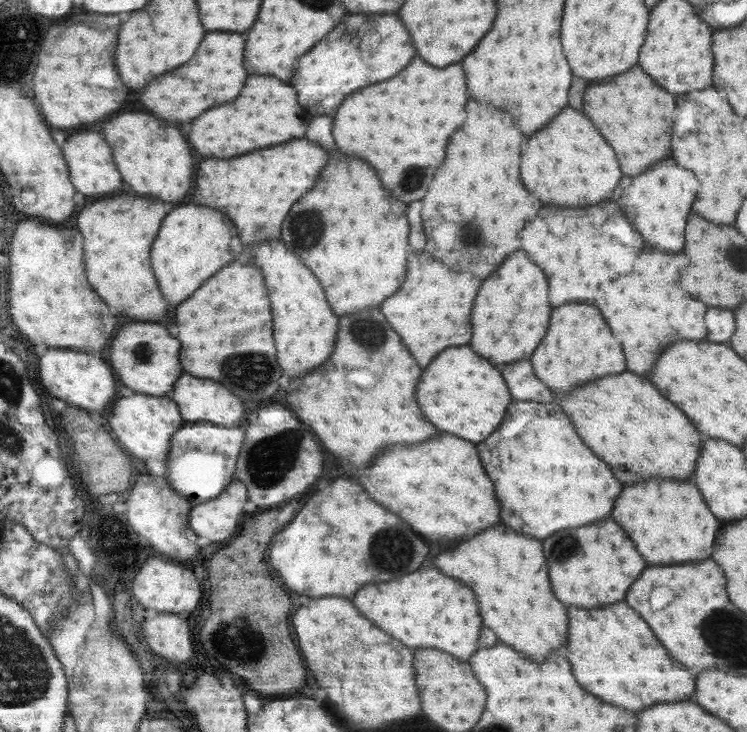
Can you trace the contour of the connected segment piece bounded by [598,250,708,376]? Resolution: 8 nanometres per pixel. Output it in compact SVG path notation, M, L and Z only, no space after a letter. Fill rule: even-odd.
M644 252L634 264L634 270L622 278L622 282L612 282L612 290L598 298L598 308L606 314L606 322L614 326L614 334L622 338L626 346L626 362L634 374L646 376L654 366L658 354L676 340L690 338L702 340L708 332L704 328L706 304L694 300L688 292L680 288L680 272L690 264L686 254L664 254L664 252Z

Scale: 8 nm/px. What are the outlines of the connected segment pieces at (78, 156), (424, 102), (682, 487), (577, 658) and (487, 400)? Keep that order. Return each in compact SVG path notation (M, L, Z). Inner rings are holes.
M78 132L64 142L62 150L65 150L70 174L74 174L74 186L78 186L80 194L100 196L100 194L110 194L122 186L122 176L116 170L116 164L112 160L112 150L106 144L106 140L100 138L100 134Z
M414 58L414 62L398 74L398 78L390 78L390 82L380 82L378 86L366 86L366 90L358 90L358 94L346 98L342 110L334 116L334 140L344 154L358 156L372 166L378 166L378 174L382 174L382 182L386 182L386 190L390 190L396 198L404 202L420 200L428 192L438 166L444 162L450 134L466 120L466 100L468 88L460 64L434 68L422 58Z
M648 478L636 484L626 484L614 520L626 526L626 534L638 542L638 550L650 564L672 566L692 560L704 560L712 554L720 522L708 510L702 494L688 480Z
M616 602L614 606L604 606L602 610L570 608L570 646L566 648L570 650L570 662L574 662L574 674L578 674L578 682L582 682L590 694L598 694L598 698L610 702L612 706L640 712L658 702L694 700L690 696L695 696L696 678L668 656L668 650L658 642L650 626L626 602Z
M454 346L450 350L442 350L442 354L430 362L426 374L422 374L418 402L422 402L426 418L430 418L438 430L456 434L476 444L500 426L512 398L502 374L488 360L472 352L468 346Z

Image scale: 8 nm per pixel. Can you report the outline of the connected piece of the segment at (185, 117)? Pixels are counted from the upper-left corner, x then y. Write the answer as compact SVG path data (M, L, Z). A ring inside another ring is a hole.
M212 32L206 34L206 42L202 42L202 50L194 56L194 62L188 62L186 66L180 66L178 70L172 70L170 74L162 74L162 78L156 78L146 86L146 90L140 90L140 102L150 108L156 116L164 120L178 120L178 122L190 122L198 118L204 110L210 110L212 106L232 102L246 82L246 70L244 70L244 38L240 34L226 34L226 32Z

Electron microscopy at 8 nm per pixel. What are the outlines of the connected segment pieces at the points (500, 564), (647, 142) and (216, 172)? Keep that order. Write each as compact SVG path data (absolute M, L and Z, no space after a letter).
M492 526L486 534L478 534L478 538L470 538L442 552L436 556L434 564L442 574L450 574L450 578L474 586L474 594L478 594L478 602L482 602L486 626L492 628L502 642L526 654L526 658L536 658L536 662L540 662L550 650L566 646L566 608L552 592L540 540L516 534L504 526Z
M634 66L634 70L627 70L626 74L619 74L618 78L592 84L584 92L584 112L594 118L598 130L610 138L610 146L618 150L618 158L622 158L622 170L626 170L626 176L642 174L654 162L672 156L670 138L674 110L674 96L656 86L640 66Z
M306 138L288 142L286 146L256 150L238 158L206 158L198 164L192 202L222 210L222 214L238 226L238 234L242 234L242 242L246 244L278 240L280 226L292 204L316 184L318 172L326 162L328 156L324 150Z

